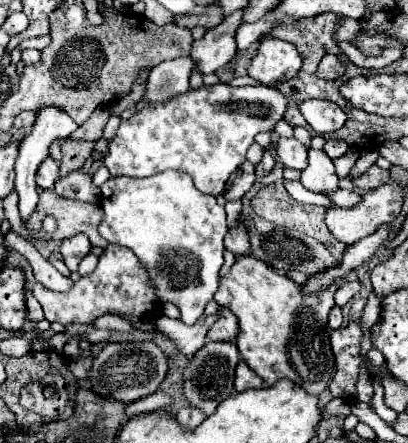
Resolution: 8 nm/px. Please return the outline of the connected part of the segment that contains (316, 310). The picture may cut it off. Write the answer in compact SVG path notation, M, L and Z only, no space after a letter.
M240 256L236 258L236 264L228 272L228 276L220 278L220 288L214 294L214 300L220 306L230 308L244 330L256 328L256 338L238 338L236 346L246 360L246 364L268 384L274 386L280 378L288 378L302 386L308 394L322 394L324 388L334 378L334 356L330 350L330 334L328 334L328 312L334 306L334 292L337 285L332 284L328 290L318 294L302 296L298 286L288 280L286 276L276 274L266 262L254 258L254 256Z

